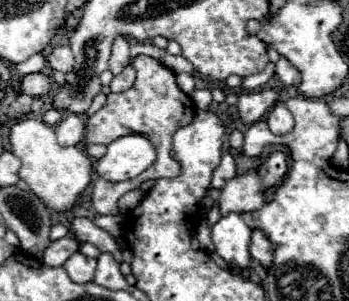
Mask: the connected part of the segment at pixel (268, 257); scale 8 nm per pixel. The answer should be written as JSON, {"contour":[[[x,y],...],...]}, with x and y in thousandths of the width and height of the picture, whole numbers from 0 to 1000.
{"contour":[[[725,764],[713,844],[719,844],[719,857],[725,857],[731,870],[742,870],[754,890],[771,890],[771,877],[782,877],[782,817],[771,811],[771,797],[765,797],[742,764]]]}

